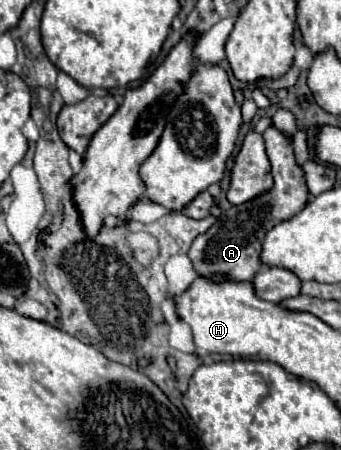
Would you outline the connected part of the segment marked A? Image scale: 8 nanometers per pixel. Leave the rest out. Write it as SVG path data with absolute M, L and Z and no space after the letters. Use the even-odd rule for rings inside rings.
M270 126L264 132L264 142L266 142L266 152L272 164L272 176L274 176L274 188L250 202L244 202L238 206L236 216L226 214L222 216L208 232L200 234L190 250L188 258L192 260L194 270L198 276L214 280L220 276L222 280L232 280L232 282L250 282L254 274L262 268L262 240L268 230L272 230L276 224L290 220L294 214L298 214L306 202L308 202L308 188L306 180L302 176L302 168L294 160L292 152L292 142L284 138L280 130ZM238 220L238 224L236 224Z

